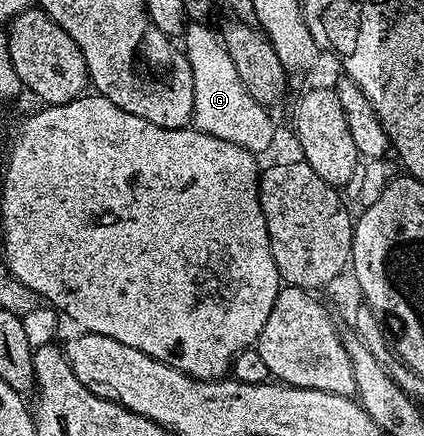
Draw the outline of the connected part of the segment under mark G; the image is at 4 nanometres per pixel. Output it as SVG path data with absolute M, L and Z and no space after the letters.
M188 22L186 31L181 36L181 47L193 69L193 117L191 123L196 131L221 137L221 141L233 141L246 151L260 153L271 147L275 139L275 123L271 120L272 112L262 107L245 89L237 69L233 65L220 36L209 29L206 22Z

